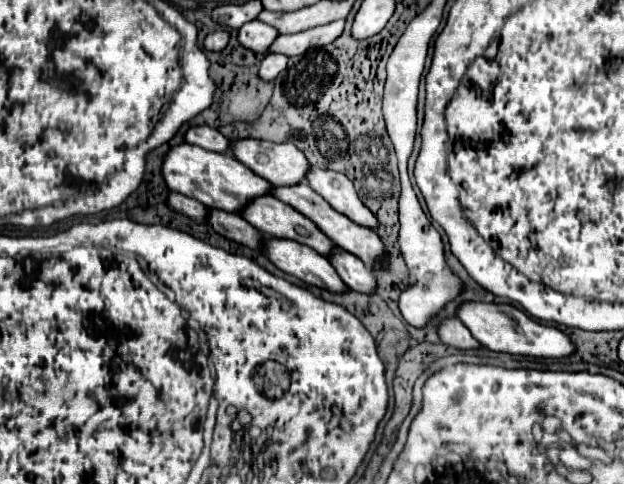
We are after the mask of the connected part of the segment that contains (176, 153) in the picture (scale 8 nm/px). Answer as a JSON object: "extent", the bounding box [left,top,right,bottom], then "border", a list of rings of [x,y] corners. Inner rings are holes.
{"extent":[160,142,272,212],"border":[[[186,142],[172,146],[166,152],[160,170],[162,170],[162,178],[166,180],[172,192],[180,192],[188,198],[202,202],[208,208],[218,208],[224,212],[236,212],[246,202],[250,202],[250,198],[256,198],[258,194],[270,194],[270,188],[272,188],[270,182],[266,182],[264,178],[258,178],[258,174],[242,166],[230,154],[208,152],[204,148],[198,148]]]}

